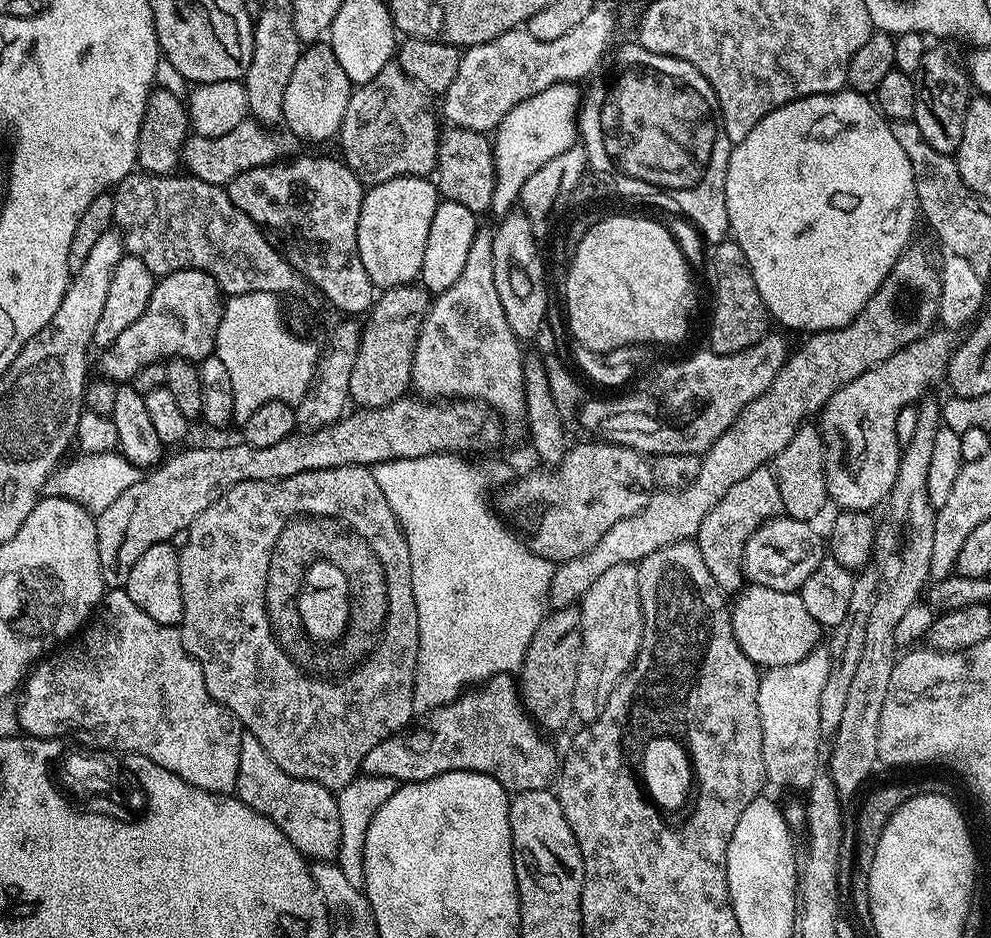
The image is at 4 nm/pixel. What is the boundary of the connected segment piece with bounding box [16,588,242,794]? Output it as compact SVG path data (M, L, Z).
M113 588L105 591L104 597L100 599L100 605L92 613L88 623L84 625L79 635L71 642L65 643L59 650L43 657L27 673L19 696L20 704L18 703L16 708L16 718L21 733L30 736L41 736L47 740L73 736L76 739L73 741L79 742L92 750L107 750L117 754L133 752L139 756L150 758L150 762L158 762L158 766L170 770L170 774L178 774L178 778L182 778L190 786L201 788L207 792L235 793L236 779L238 778L238 750L242 742L242 725L240 721L228 709L221 706L218 701L213 700L206 690L206 682L202 678L200 663L182 646L179 627L154 622L154 618L150 618L150 614L138 610L138 606L134 606L134 602L130 602L130 598L123 588Z

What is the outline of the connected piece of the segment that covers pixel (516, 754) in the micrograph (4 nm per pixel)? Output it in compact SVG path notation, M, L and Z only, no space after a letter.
M511 675L491 676L483 684L461 692L457 700L451 700L441 708L431 709L427 715L428 721L421 728L412 726L378 742L378 746L374 746L370 754L366 754L363 771L367 775L377 778L385 776L388 780L396 780L395 782L429 780L447 772L477 772L493 776L512 794L553 787L558 776L558 752L556 756L555 750L543 740L545 737L541 729L536 727L520 701L517 681Z

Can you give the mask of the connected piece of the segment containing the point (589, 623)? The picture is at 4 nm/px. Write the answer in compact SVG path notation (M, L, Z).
M636 565L610 566L594 586L578 601L582 622L582 654L578 662L578 679L574 682L575 719L596 720L606 706L617 682L627 674L640 649L640 632L644 628Z

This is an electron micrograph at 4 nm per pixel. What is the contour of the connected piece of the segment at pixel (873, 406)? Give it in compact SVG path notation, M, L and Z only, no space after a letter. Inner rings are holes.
M933 330L928 333L927 336L923 336L921 340L915 340L910 346L903 348L878 366L874 366L870 370L866 370L866 374L862 374L858 378L854 378L850 382L846 382L846 386L842 386L836 391L835 394L824 403L824 407L820 409L818 413L818 427L820 429L820 435L824 437L824 477L826 478L826 490L828 491L829 501L837 509L845 512L872 512L876 510L876 507L883 505L887 501L890 490L894 486L894 478L898 478L898 462L900 461L900 453L902 451L902 445L898 438L895 436L895 419L898 414L901 413L903 407L910 407L915 405L917 401L925 395L924 392L931 386L932 380L936 380L945 375L948 370L949 363L954 355L954 344L952 348L952 336L953 333L948 330Z

